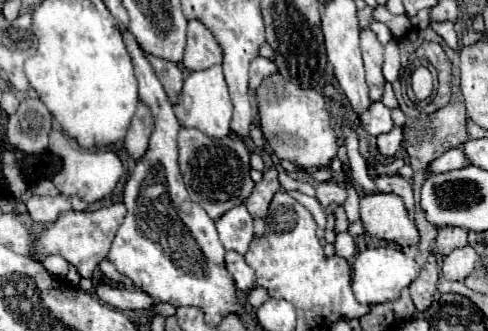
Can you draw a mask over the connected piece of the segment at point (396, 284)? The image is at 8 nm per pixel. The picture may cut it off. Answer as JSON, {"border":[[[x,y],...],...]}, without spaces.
{"border":[[[376,247],[360,251],[352,263],[352,291],[364,305],[380,305],[400,299],[400,291],[408,287],[420,273],[420,265],[398,247]]]}

